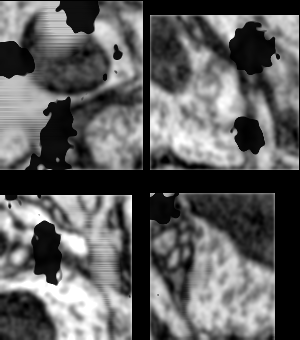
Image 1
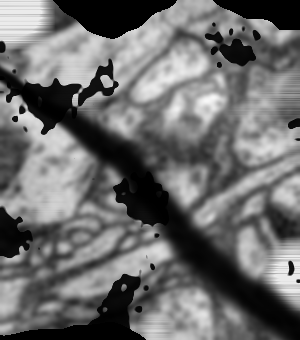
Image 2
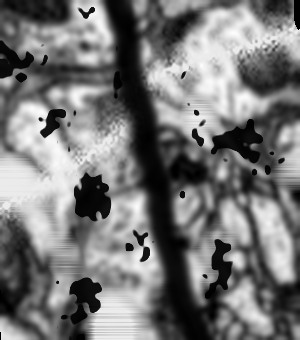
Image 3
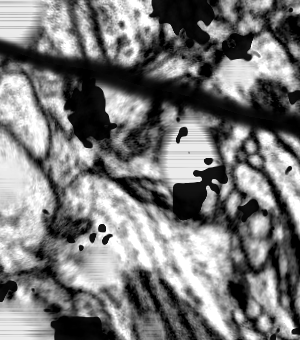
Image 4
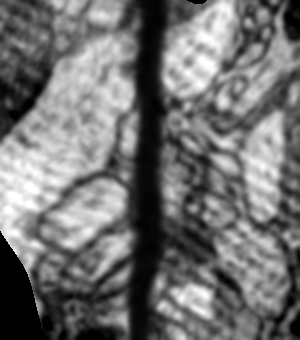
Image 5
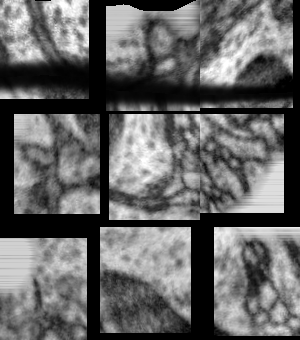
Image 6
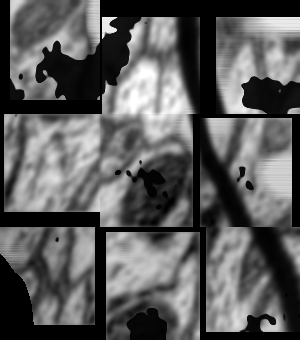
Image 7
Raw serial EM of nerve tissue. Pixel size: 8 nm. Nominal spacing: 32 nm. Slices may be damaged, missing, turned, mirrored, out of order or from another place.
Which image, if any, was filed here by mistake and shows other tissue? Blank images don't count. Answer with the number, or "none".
7

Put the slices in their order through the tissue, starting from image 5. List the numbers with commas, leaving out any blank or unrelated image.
5, 2, 4, 3, 6, 1

